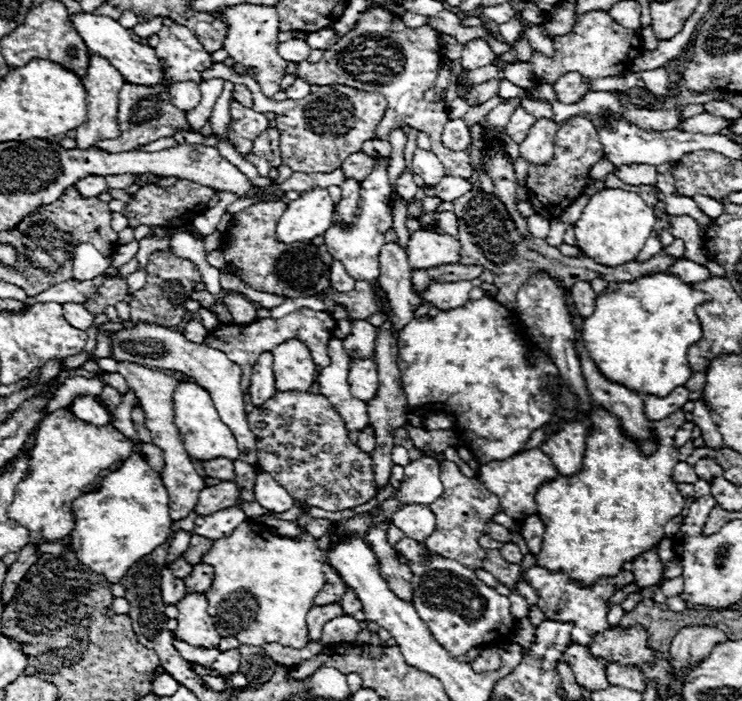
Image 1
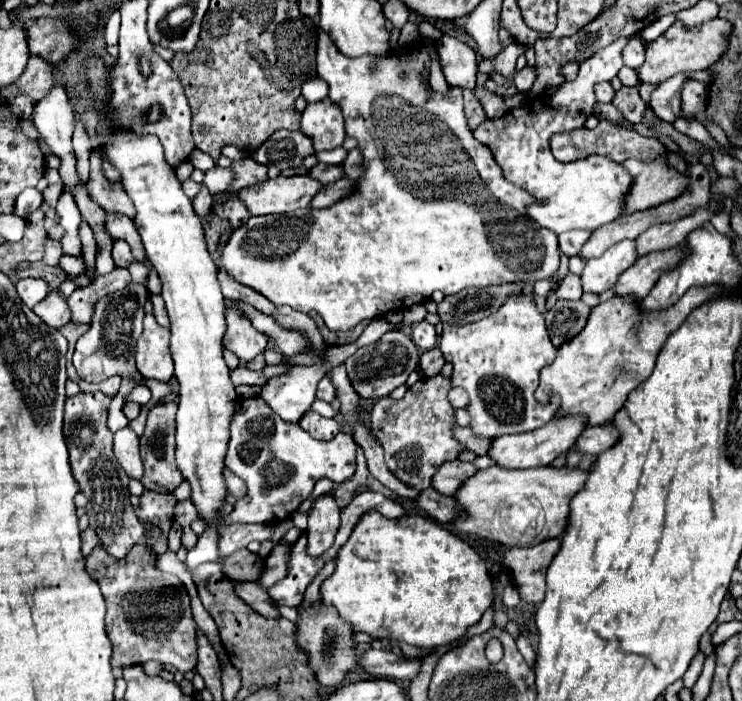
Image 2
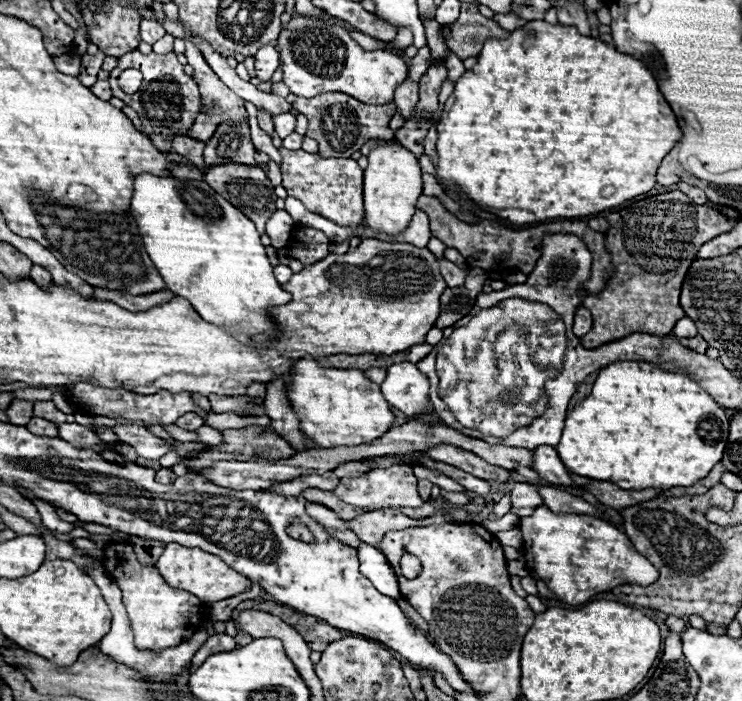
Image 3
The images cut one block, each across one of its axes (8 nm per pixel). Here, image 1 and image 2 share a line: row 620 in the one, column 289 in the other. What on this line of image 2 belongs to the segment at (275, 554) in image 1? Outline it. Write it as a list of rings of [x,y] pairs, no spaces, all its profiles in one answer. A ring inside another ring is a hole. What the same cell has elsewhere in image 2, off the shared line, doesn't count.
[[[318,28],[318,44],[316,44],[316,70],[322,80],[328,82],[330,86],[330,100],[338,102],[340,110],[344,112],[346,120],[346,132],[348,136],[358,140],[358,148],[364,154],[364,176],[358,180],[358,188],[352,196],[338,200],[334,206],[324,208],[324,210],[304,210],[304,214],[292,212],[292,214],[272,214],[272,216],[252,216],[248,224],[240,226],[238,230],[232,232],[230,244],[222,250],[222,256],[218,258],[220,270],[228,272],[232,278],[240,280],[242,284],[254,288],[262,296],[266,296],[270,302],[276,306],[290,306],[298,312],[308,314],[310,310],[318,312],[326,326],[330,330],[352,330],[358,322],[366,318],[376,318],[378,314],[386,314],[390,310],[404,310],[410,308],[412,304],[424,304],[430,300],[430,294],[440,290],[444,294],[458,294],[464,288],[486,288],[492,284],[506,284],[506,282],[530,282],[530,280],[542,280],[550,278],[552,274],[558,272],[560,264],[560,250],[558,250],[558,236],[550,230],[540,228],[534,220],[530,220],[526,208],[536,202],[532,194],[526,190],[514,186],[508,182],[502,174],[502,168],[490,158],[490,152],[482,148],[468,130],[464,108],[462,108],[462,90],[450,88],[446,96],[434,92],[432,96],[428,94],[424,86],[424,78],[430,74],[430,56],[426,44],[414,46],[414,50],[404,52],[402,58],[396,58],[394,54],[386,58],[374,58],[374,56],[362,56],[362,58],[346,58],[338,52],[334,46],[334,40],[330,38],[328,32]]]

